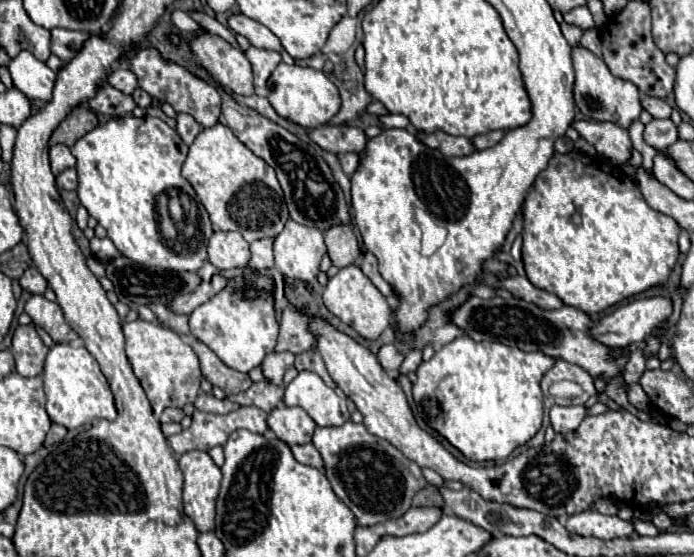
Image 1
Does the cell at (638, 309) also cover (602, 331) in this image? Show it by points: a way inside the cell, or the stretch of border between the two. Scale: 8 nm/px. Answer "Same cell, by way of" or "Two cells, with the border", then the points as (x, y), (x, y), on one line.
Same cell, by way of (621, 324)

